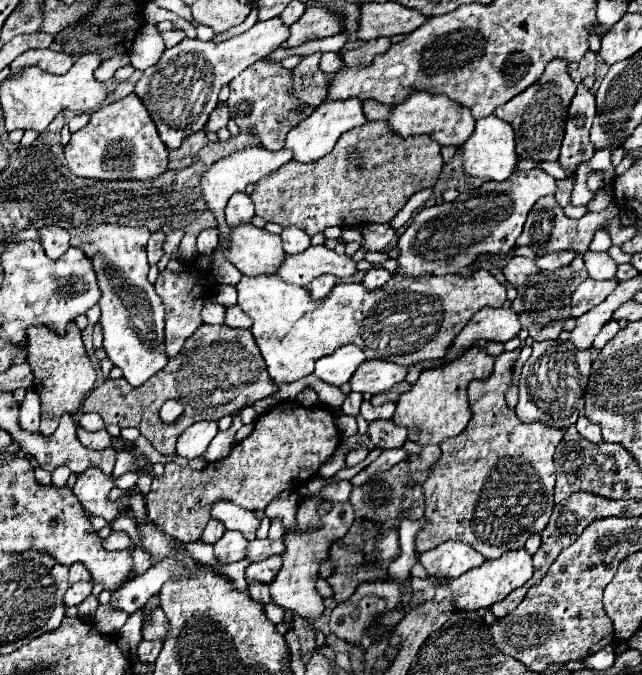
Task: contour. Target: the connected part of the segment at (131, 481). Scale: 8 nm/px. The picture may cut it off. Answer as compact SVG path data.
M124 473L124 475L120 475L120 477L114 477L112 475L112 483L114 483L114 487L118 487L118 489L122 489L122 491L128 491L128 489L132 489L134 485L136 485L136 481L138 481L138 473Z

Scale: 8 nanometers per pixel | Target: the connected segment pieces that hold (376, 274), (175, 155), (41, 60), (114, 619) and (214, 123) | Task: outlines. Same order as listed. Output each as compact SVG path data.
M380 267L380 269L370 269L370 271L366 273L366 277L362 279L362 283L364 283L366 289L376 289L376 287L382 287L390 277L392 277L392 273L388 273L384 267Z
M204 131L192 133L188 139L182 141L182 145L178 149L170 151L170 159L182 159L186 155L196 155L206 143L208 143L208 139L206 139L206 133Z
M30 49L30 51L22 53L22 55L18 55L10 63L10 69L16 71L16 69L28 67L28 65L40 67L42 71L48 71L48 73L62 75L62 73L66 73L72 67L72 59L70 59L70 55L56 53L52 49Z
M98 605L96 615L94 615L96 629L102 633L116 633L126 623L126 619L128 619L128 615L124 615L122 609L118 611L114 607L114 611L112 611L110 605Z
M222 105L222 107L216 107L216 109L210 113L210 117L208 117L208 123L204 125L204 131L208 131L208 133L216 133L218 129L226 127L228 119L230 119L230 113L228 113L228 109L226 109L224 105Z

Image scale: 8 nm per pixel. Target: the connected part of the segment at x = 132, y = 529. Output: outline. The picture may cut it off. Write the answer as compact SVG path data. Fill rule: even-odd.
M118 517L118 519L114 519L114 521L110 523L110 527L112 527L112 529L122 529L124 533L128 533L128 535L132 537L132 541L136 541L136 537L138 537L136 525L134 525L134 521L132 521L130 517Z

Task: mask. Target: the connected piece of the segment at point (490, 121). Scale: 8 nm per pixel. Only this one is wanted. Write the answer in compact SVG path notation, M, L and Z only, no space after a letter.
M494 115L478 119L474 133L464 143L464 171L468 175L476 175L476 177L484 177L484 179L504 181L516 171L518 161L520 161L520 157L516 153L516 141L514 141L512 125L508 121L494 117Z

